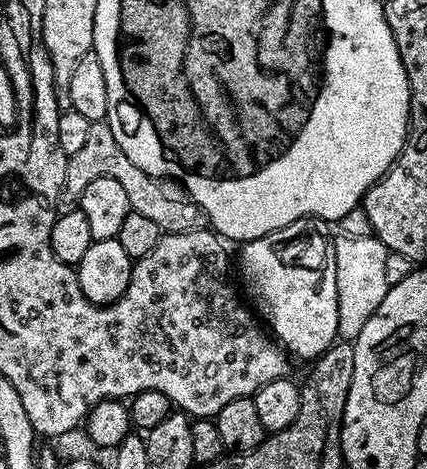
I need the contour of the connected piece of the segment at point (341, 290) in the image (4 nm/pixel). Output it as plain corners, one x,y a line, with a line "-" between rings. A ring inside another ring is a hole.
338,233
333,238
335,252
335,280
337,281
337,337
352,340
363,332
363,324
375,316
375,308
383,304
383,296
389,291
387,284
387,256
390,251
375,237
349,236

